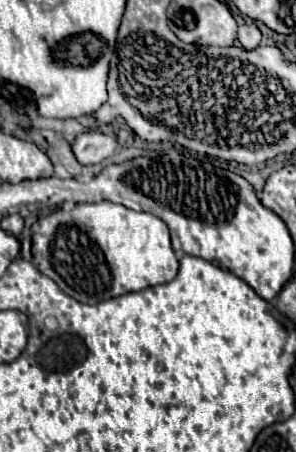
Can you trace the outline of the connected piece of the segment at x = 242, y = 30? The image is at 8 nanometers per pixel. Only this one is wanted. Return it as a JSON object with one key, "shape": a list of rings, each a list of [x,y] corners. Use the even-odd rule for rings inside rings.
{"shape":[[[244,24],[244,26],[238,28],[238,42],[240,42],[246,50],[258,48],[260,38],[262,38],[262,34],[260,34],[260,30],[258,30],[254,24]]]}

